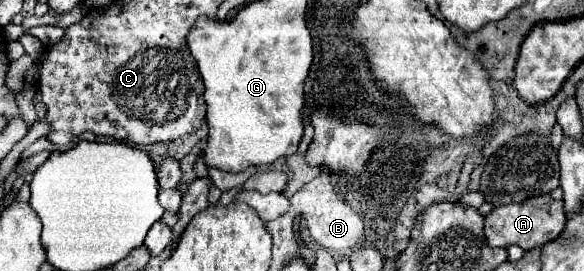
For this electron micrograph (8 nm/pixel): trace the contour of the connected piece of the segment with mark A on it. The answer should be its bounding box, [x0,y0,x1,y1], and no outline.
[483,195,567,251]

